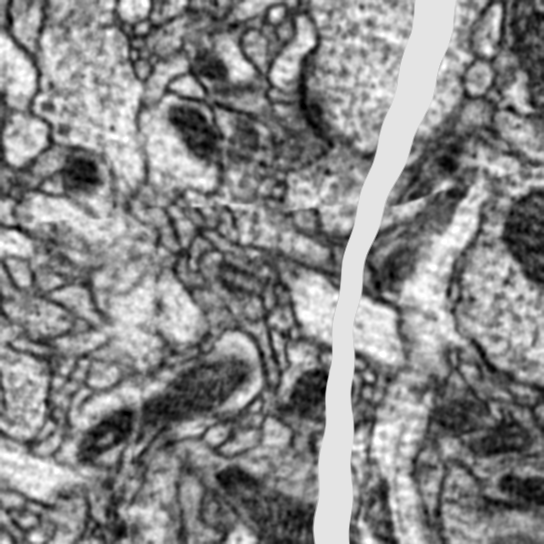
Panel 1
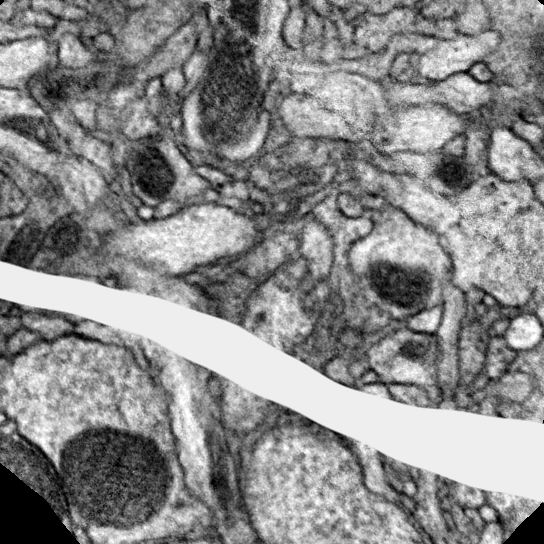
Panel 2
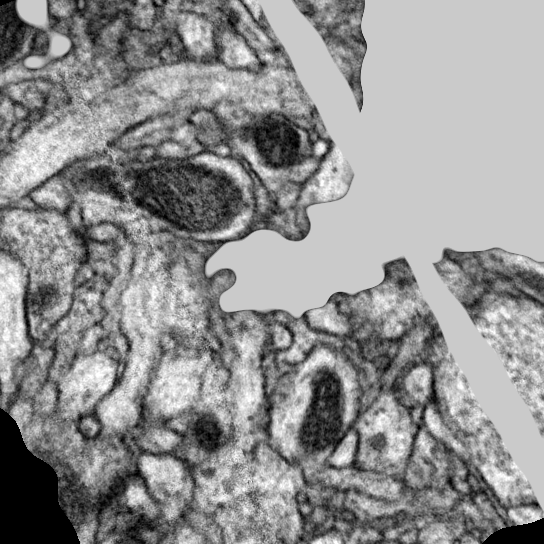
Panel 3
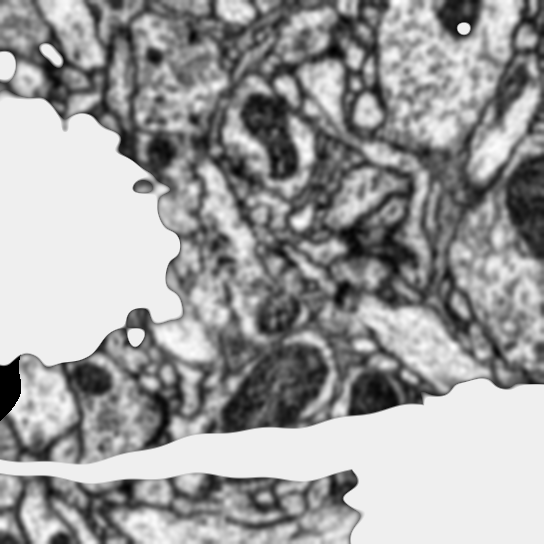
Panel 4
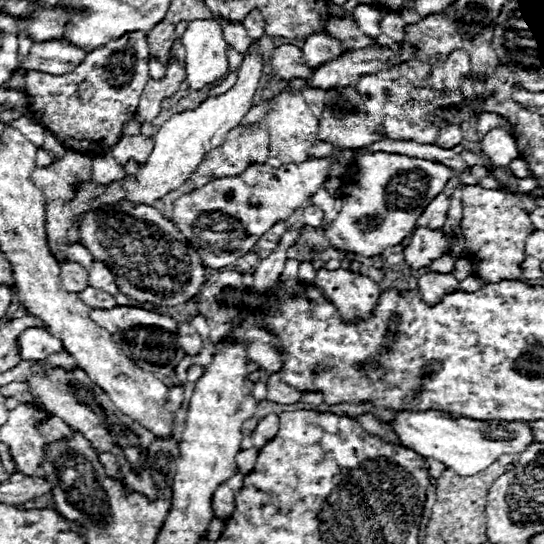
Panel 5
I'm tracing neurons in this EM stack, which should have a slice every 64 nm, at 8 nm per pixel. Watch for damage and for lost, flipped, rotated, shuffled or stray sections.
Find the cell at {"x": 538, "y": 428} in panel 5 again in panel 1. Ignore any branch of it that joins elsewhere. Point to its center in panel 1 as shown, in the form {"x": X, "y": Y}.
{"x": 481, "y": 76}

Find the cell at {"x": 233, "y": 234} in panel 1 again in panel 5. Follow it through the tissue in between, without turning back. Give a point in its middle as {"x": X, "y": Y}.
{"x": 312, "y": 217}

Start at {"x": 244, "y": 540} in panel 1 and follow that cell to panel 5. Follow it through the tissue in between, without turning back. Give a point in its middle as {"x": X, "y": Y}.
{"x": 33, "y": 343}

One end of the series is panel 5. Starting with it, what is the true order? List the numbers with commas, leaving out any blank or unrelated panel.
5, 4, 3, 2, 1

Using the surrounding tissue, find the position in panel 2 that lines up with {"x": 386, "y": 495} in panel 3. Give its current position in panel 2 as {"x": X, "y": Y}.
{"x": 454, "y": 374}

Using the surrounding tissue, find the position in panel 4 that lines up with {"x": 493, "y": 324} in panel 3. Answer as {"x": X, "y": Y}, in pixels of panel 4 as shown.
{"x": 430, "y": 121}

